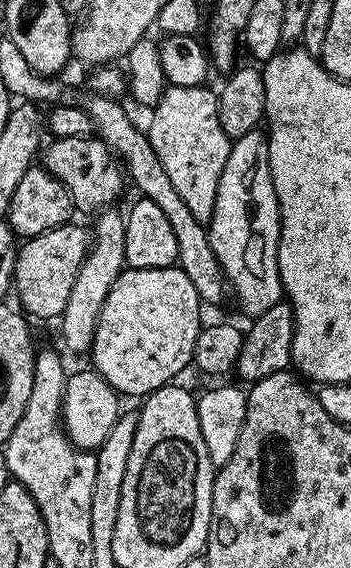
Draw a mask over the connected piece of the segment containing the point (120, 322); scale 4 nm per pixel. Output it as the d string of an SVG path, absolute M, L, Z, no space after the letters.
M179 267L168 269L125 268L112 283L108 299L104 299L102 311L94 328L94 341L90 344L88 358L93 372L106 380L119 395L145 398L147 395L171 384L194 360L196 339L204 327L202 321L204 302L198 297L196 288L188 275Z

